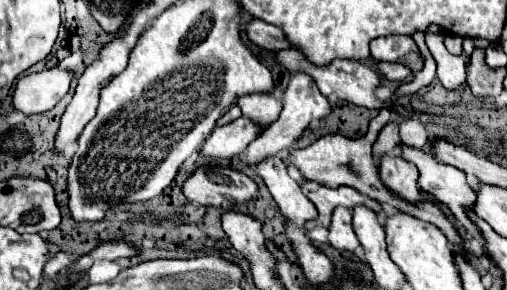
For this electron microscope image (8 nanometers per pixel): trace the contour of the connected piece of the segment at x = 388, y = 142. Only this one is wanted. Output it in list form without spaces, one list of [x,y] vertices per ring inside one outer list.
[[[387,123],[383,129],[381,129],[381,133],[379,133],[379,137],[377,137],[377,141],[373,143],[373,155],[375,155],[375,159],[377,159],[377,155],[383,155],[383,153],[393,153],[393,155],[399,155],[401,153],[401,137],[399,137],[399,125],[397,123]]]

